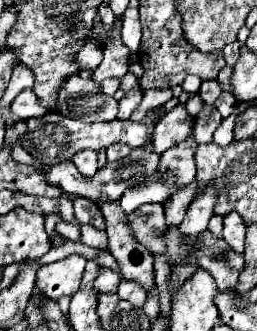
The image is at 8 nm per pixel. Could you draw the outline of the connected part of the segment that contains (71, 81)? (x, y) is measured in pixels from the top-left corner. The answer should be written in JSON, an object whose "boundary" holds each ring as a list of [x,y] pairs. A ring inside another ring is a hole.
{"boundary":[[[74,74],[68,76],[58,90],[58,104],[54,110],[64,116],[74,116],[74,120],[110,122],[116,118],[118,102],[104,94],[88,76]]]}

